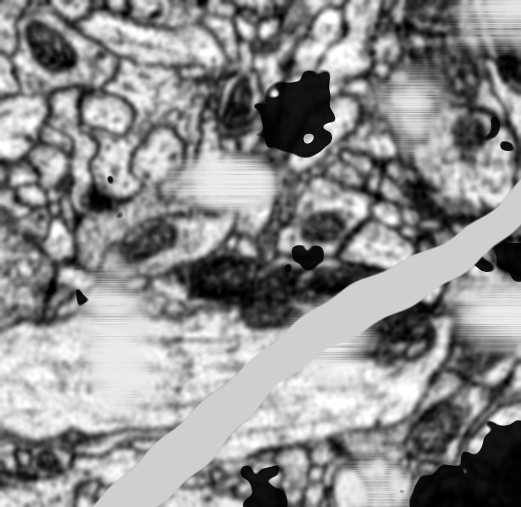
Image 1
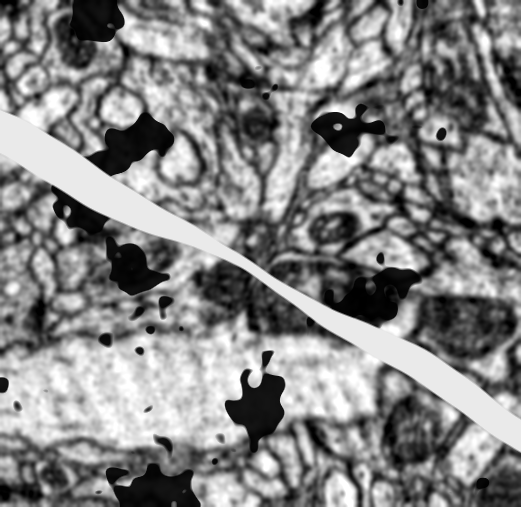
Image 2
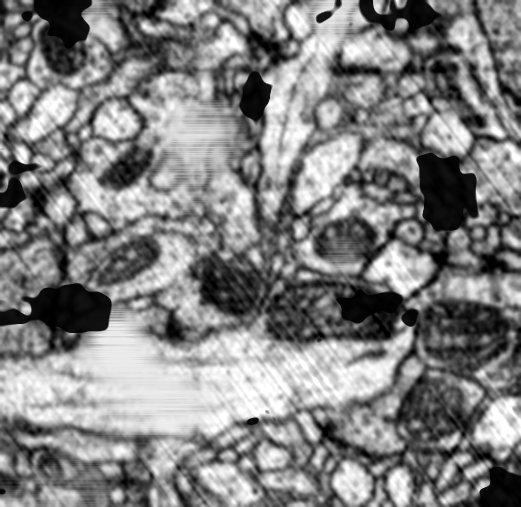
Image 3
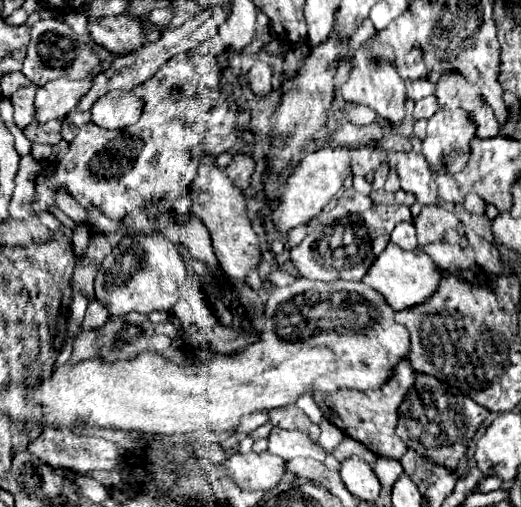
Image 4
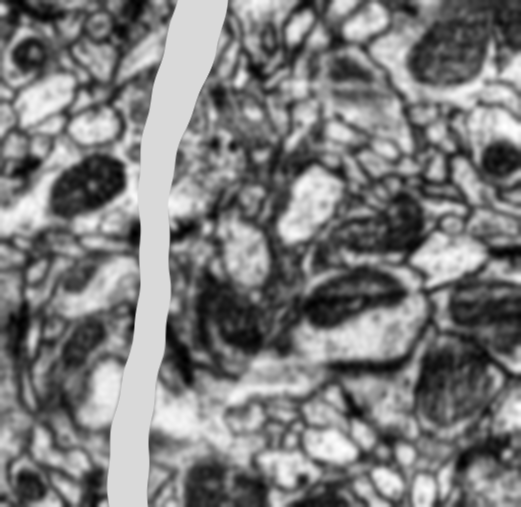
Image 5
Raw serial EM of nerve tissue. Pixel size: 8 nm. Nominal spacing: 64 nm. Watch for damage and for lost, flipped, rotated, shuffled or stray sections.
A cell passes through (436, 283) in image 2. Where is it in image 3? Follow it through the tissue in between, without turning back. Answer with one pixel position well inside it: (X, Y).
(479, 338)

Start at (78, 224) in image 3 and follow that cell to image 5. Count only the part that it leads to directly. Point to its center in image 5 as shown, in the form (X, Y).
(37, 272)

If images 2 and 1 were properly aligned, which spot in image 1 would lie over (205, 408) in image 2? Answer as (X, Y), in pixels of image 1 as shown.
(181, 391)

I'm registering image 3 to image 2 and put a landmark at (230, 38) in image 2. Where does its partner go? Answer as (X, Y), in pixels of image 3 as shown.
(241, 45)

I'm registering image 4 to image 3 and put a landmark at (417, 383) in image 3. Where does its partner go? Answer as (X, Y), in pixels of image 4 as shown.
(418, 392)

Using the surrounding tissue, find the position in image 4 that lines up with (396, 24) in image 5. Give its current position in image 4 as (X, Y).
(415, 2)

